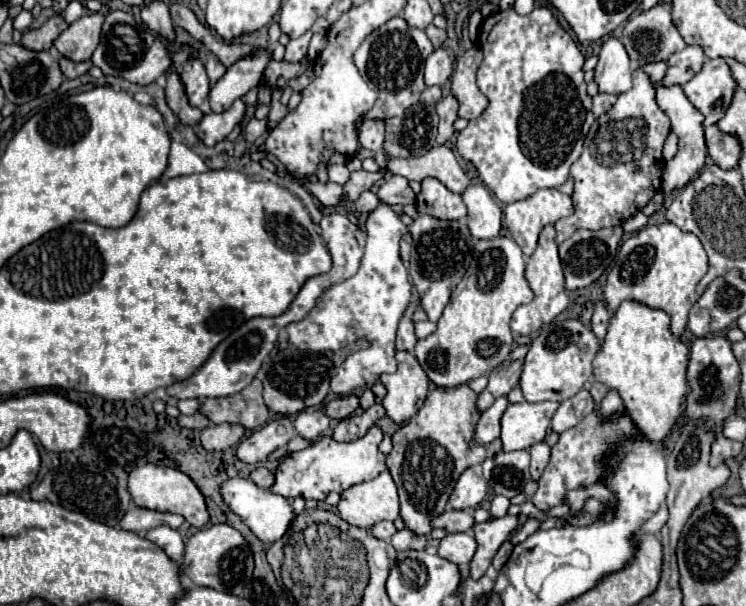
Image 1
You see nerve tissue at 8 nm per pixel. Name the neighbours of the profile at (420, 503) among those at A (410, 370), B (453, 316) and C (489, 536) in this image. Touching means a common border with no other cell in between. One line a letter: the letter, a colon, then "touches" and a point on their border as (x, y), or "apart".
A: touches (418, 410)
B: touches (449, 387)
C: apart

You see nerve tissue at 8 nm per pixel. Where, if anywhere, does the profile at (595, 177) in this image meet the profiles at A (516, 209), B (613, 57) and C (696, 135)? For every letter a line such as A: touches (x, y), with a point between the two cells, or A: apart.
A: touches (570, 214)
B: touches (632, 82)
C: touches (656, 98)

